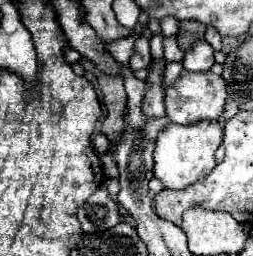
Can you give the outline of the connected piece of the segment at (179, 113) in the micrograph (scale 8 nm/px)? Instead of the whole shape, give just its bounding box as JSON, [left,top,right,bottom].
[164,71,228,125]

